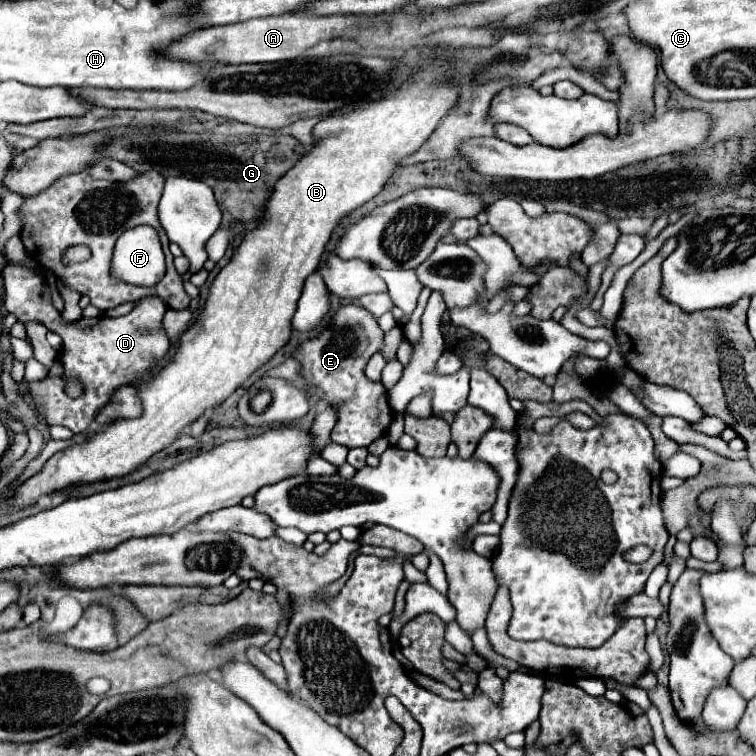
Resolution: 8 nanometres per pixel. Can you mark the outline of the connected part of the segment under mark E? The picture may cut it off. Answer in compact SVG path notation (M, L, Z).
M346 304L332 314L332 320L324 332L316 338L304 340L292 354L292 358L300 362L300 376L306 382L304 390L308 396L320 390L326 404L336 410L338 422L332 430L332 442L346 448L370 446L376 438L384 436L394 418L394 410L390 410L386 398L388 392L382 382L370 382L364 376L364 366L370 356L382 348L382 342L384 332L380 330L376 318L360 304Z

